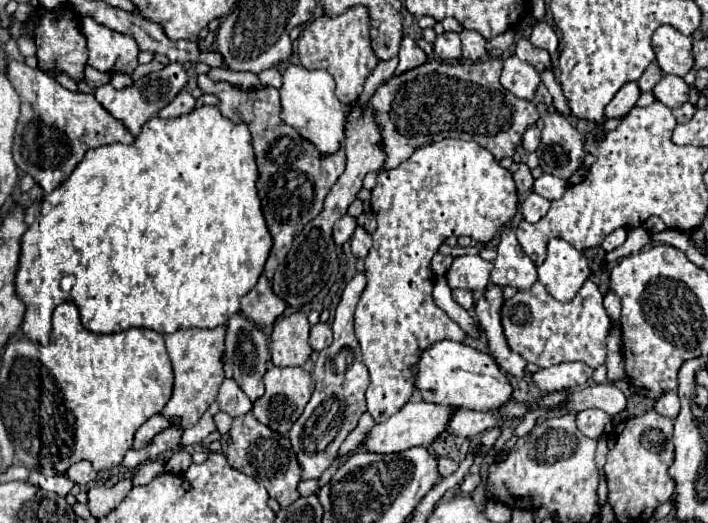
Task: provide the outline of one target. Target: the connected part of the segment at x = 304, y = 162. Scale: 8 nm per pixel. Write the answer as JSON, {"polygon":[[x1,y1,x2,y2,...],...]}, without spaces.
{"polygon":[[198,75,198,87,204,93,214,93,220,99,220,113,232,121,246,121,252,133,252,143,256,151,256,163,258,163,258,195,262,199,262,211,268,223,268,229,274,239,272,253,266,261,264,277,272,279,278,265,286,259,292,239,300,233,300,229,310,223,320,211,322,203,332,189,332,185,338,181,338,177,344,173,346,167,346,149,344,145,332,153,322,155,316,151,316,147,302,139,298,131,294,131,290,125,286,125,280,119,280,97,278,89,274,87,262,87,262,89,250,89,242,91,232,87,230,83,214,83,206,75]]}

